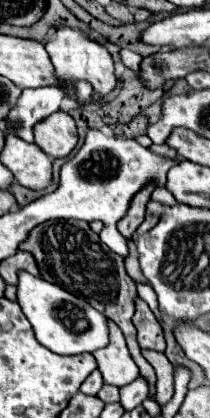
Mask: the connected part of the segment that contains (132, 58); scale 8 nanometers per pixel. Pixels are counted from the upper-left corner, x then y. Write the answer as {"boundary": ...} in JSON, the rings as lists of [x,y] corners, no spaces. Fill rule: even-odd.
{"boundary":[[[120,50],[120,60],[122,60],[122,64],[124,64],[126,68],[138,70],[138,66],[140,66],[140,62],[142,62],[142,56],[136,54],[136,52],[132,52],[132,50]]]}

